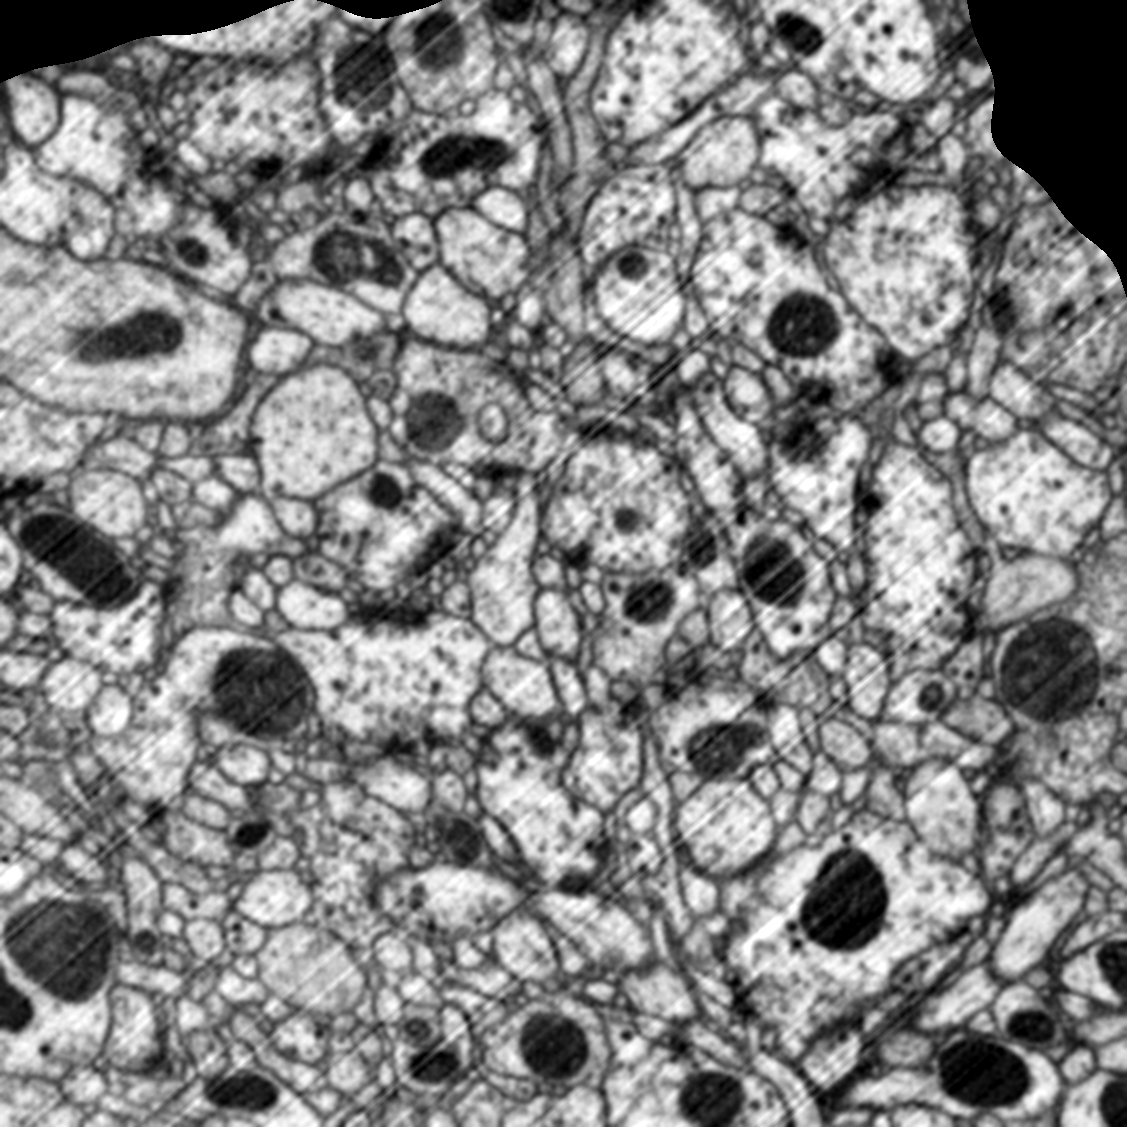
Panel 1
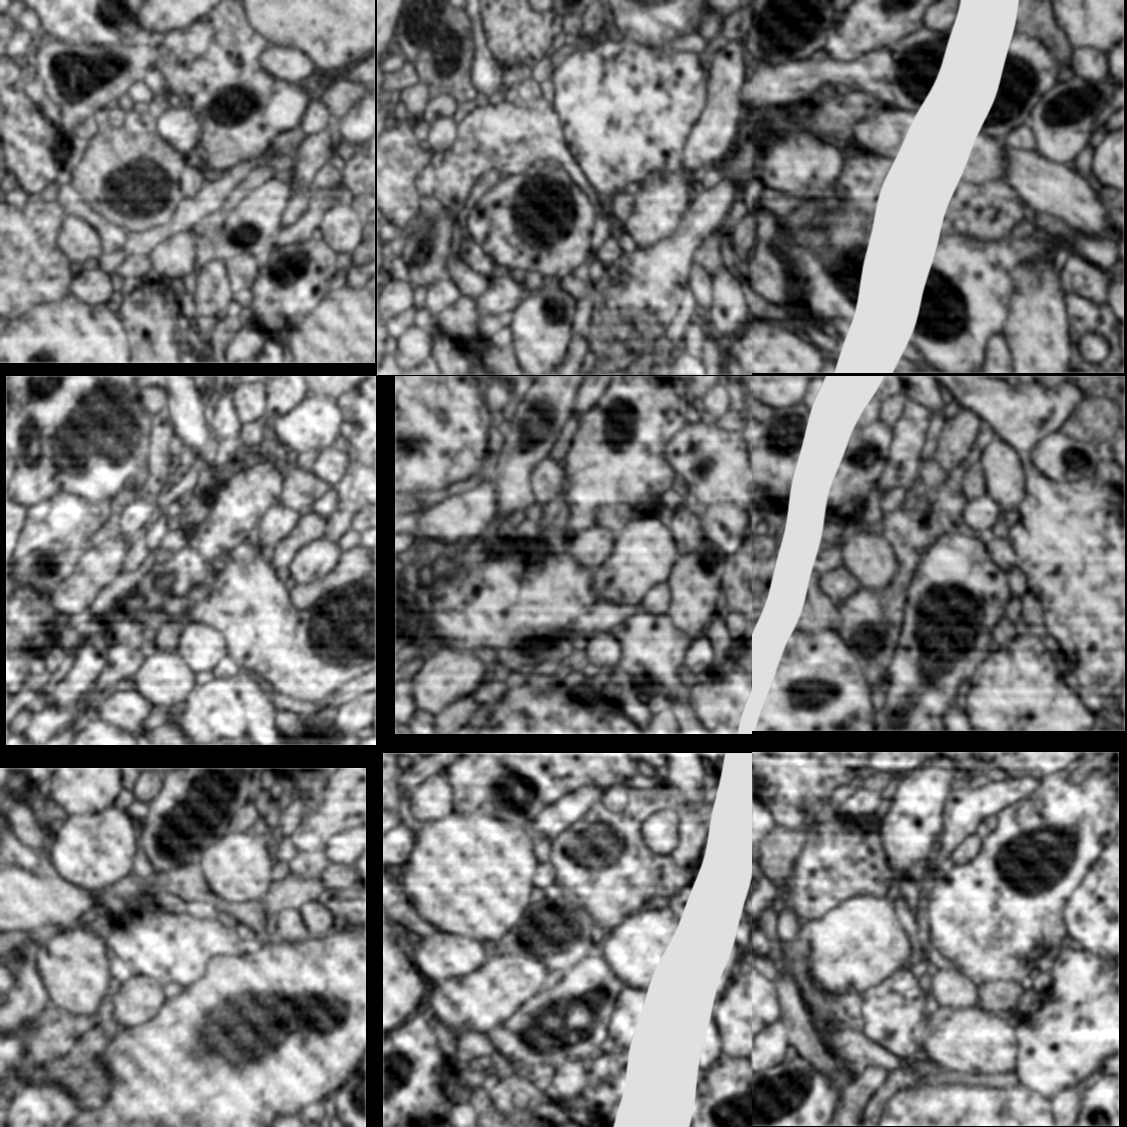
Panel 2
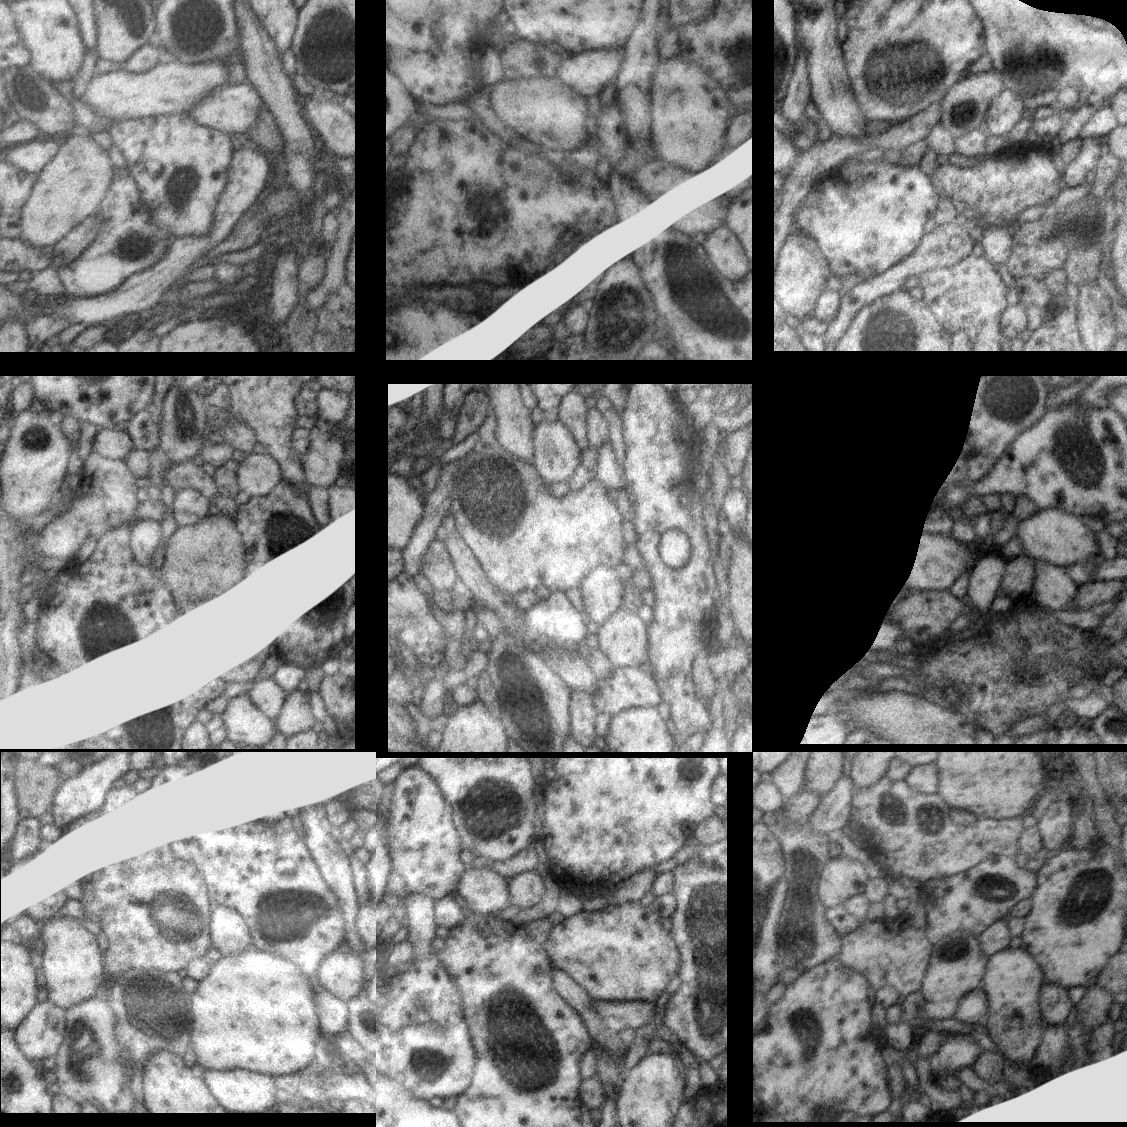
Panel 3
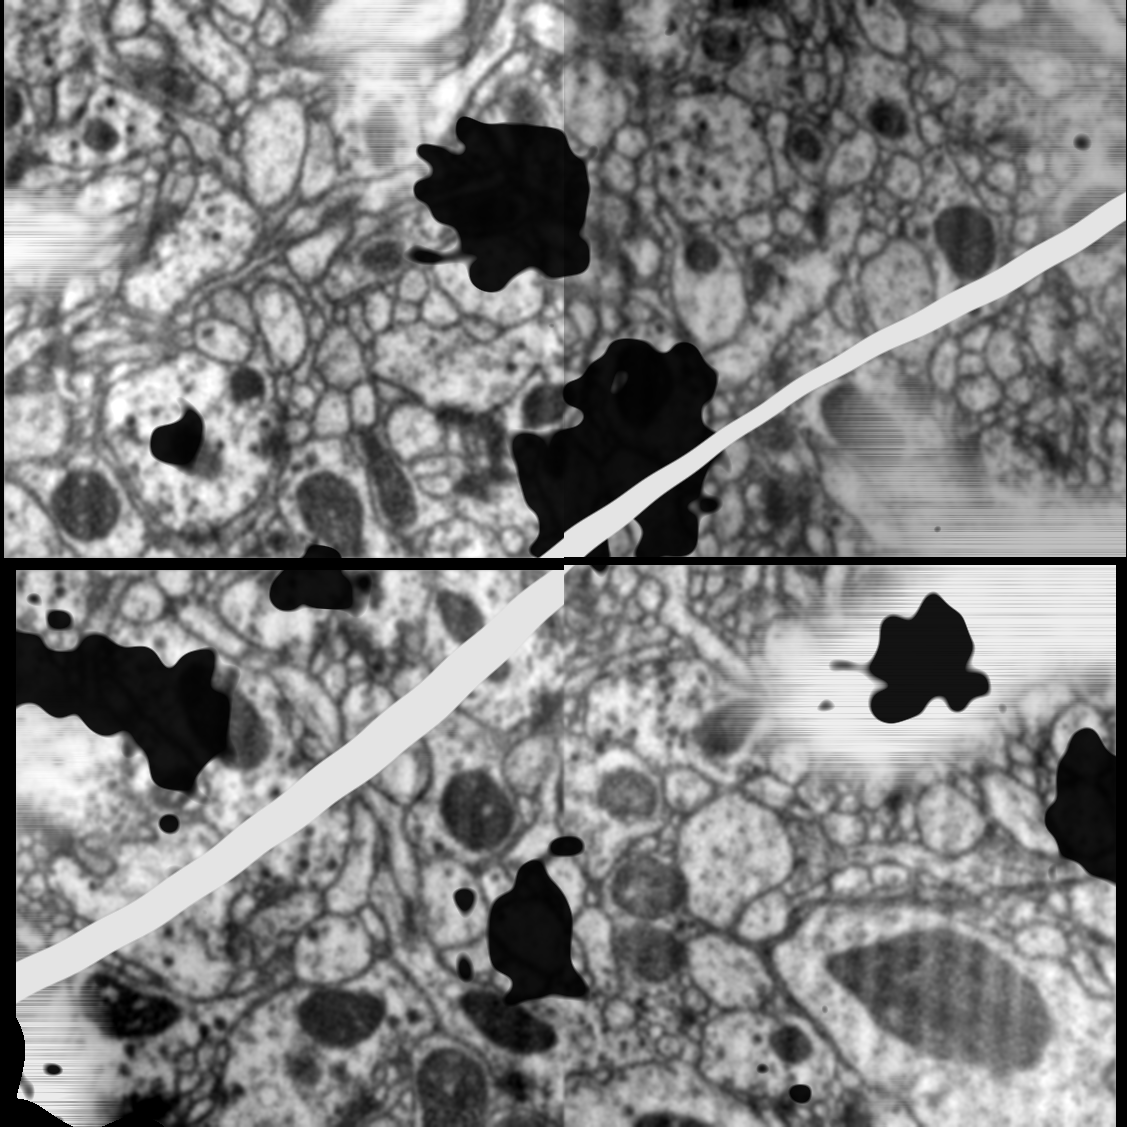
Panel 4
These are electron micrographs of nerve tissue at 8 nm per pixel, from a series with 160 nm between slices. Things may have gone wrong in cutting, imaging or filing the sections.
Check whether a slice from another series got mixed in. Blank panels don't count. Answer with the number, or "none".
none

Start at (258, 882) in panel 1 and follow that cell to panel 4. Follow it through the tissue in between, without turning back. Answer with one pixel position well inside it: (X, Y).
(979, 395)

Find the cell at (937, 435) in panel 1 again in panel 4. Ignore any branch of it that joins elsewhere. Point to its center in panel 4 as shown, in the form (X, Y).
(176, 578)

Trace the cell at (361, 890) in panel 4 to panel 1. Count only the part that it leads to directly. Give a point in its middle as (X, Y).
(710, 202)

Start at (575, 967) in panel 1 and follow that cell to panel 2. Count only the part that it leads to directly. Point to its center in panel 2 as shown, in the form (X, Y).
(538, 418)

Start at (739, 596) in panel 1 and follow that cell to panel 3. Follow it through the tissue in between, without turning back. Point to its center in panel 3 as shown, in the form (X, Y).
(843, 878)

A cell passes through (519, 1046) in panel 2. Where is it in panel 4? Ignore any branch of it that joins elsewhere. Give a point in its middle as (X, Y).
(594, 930)

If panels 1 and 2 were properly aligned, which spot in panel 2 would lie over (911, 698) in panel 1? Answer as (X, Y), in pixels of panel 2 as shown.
(1041, 456)

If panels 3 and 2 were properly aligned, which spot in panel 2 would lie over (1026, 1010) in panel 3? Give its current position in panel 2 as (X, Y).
(608, 572)

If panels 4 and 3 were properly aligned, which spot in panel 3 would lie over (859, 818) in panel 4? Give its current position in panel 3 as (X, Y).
(392, 697)

